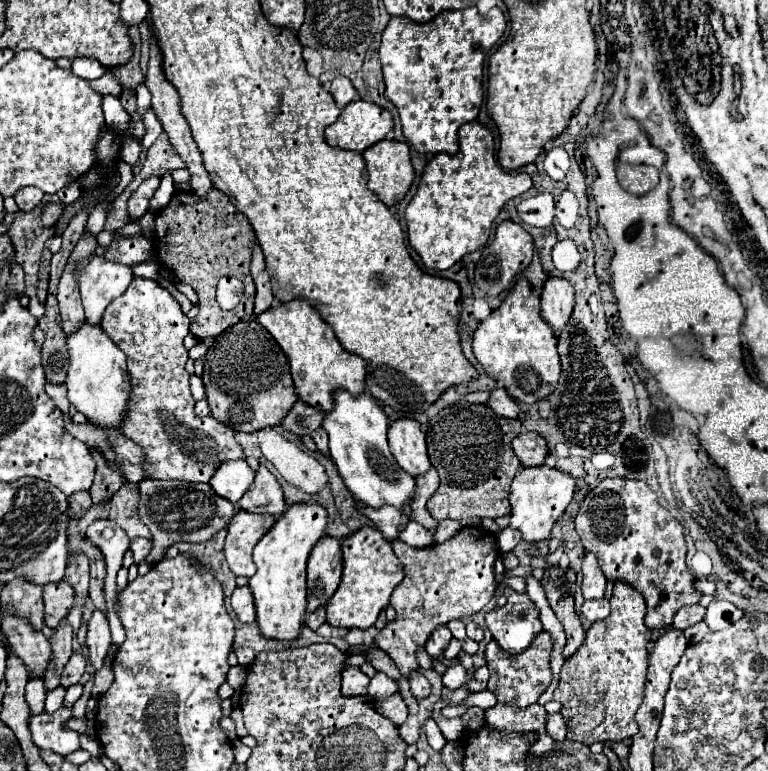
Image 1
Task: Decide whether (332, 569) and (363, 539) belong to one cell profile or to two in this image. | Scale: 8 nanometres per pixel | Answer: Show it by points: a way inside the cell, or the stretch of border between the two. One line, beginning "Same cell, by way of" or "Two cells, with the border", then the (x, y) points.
Two cells, with the border (325, 606), (338, 589), (342, 579), (343, 554), (341, 541)

